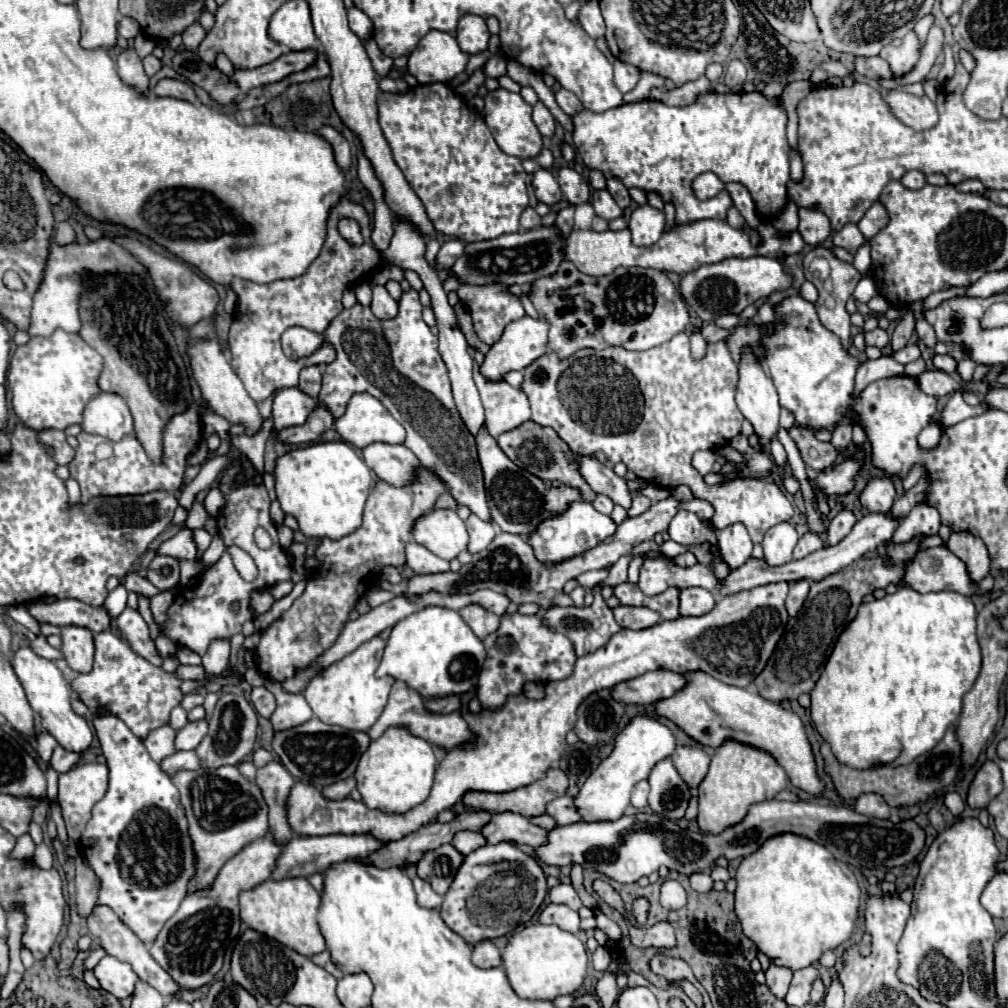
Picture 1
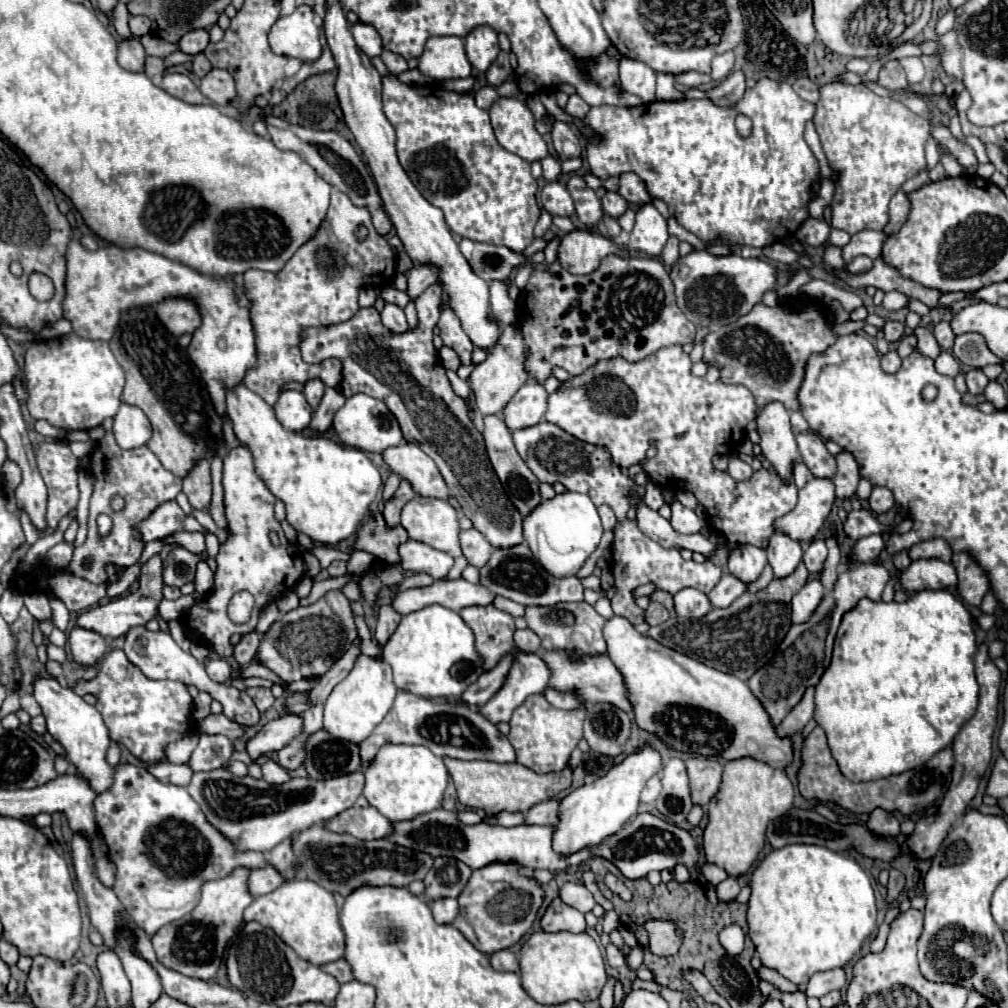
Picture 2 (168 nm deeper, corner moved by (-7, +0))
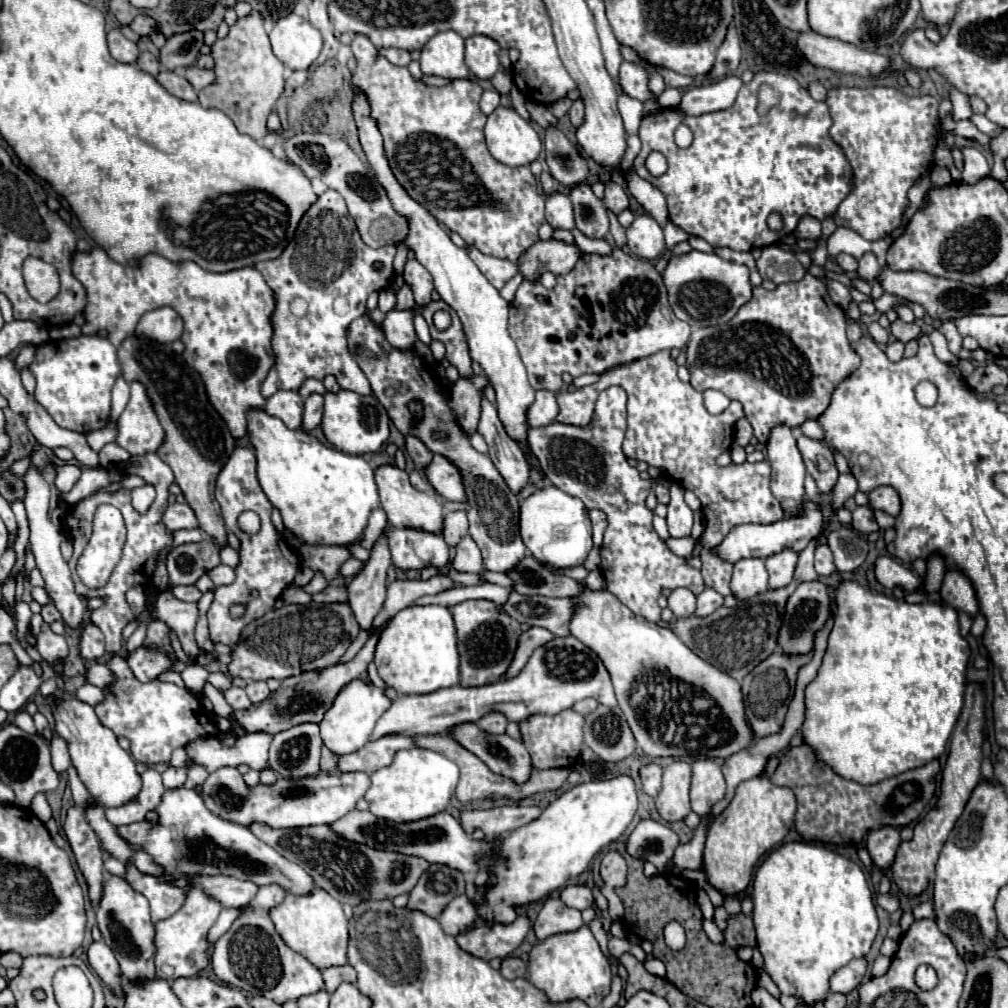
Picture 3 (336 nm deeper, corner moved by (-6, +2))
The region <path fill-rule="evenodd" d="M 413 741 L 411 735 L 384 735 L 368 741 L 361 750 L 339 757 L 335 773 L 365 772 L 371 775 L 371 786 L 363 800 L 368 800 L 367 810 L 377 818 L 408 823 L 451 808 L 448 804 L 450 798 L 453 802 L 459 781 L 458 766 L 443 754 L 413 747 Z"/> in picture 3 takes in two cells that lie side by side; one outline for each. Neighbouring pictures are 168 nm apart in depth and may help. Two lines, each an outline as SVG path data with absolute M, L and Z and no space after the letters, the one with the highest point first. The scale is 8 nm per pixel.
M384 735L368 741L361 750L339 757L335 773L365 772L372 775L380 768L390 766L397 751L413 747L411 735Z
M410 747L397 751L390 766L380 768L371 775L371 786L363 800L368 800L370 806L367 810L377 818L396 823L414 822L450 810L448 804L450 798L453 802L458 781L459 769L455 762L433 750Z

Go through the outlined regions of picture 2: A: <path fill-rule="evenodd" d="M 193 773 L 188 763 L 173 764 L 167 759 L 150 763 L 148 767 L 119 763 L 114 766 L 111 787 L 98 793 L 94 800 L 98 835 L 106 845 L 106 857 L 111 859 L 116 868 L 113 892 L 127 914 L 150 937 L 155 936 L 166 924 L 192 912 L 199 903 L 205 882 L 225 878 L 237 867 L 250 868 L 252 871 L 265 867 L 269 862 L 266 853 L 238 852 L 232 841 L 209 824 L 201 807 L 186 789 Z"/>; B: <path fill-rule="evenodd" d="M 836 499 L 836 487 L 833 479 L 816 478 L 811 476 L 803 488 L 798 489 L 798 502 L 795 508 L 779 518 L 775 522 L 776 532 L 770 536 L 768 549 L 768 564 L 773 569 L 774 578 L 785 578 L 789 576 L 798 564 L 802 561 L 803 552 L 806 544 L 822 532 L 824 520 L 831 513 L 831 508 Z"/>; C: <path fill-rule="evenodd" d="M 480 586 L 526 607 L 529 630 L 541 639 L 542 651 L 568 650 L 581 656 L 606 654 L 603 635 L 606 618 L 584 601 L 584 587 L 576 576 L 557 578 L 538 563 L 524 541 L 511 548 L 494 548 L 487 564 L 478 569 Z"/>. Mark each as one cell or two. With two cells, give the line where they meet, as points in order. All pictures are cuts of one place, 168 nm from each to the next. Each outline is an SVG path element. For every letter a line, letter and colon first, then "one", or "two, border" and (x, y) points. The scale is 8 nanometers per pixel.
A: two, border (146, 769), (162, 781), (185, 787)
B: two, border (776, 531), (783, 531), (804, 544)
C: two, border (583, 601), (562, 602), (552, 606), (526, 607)

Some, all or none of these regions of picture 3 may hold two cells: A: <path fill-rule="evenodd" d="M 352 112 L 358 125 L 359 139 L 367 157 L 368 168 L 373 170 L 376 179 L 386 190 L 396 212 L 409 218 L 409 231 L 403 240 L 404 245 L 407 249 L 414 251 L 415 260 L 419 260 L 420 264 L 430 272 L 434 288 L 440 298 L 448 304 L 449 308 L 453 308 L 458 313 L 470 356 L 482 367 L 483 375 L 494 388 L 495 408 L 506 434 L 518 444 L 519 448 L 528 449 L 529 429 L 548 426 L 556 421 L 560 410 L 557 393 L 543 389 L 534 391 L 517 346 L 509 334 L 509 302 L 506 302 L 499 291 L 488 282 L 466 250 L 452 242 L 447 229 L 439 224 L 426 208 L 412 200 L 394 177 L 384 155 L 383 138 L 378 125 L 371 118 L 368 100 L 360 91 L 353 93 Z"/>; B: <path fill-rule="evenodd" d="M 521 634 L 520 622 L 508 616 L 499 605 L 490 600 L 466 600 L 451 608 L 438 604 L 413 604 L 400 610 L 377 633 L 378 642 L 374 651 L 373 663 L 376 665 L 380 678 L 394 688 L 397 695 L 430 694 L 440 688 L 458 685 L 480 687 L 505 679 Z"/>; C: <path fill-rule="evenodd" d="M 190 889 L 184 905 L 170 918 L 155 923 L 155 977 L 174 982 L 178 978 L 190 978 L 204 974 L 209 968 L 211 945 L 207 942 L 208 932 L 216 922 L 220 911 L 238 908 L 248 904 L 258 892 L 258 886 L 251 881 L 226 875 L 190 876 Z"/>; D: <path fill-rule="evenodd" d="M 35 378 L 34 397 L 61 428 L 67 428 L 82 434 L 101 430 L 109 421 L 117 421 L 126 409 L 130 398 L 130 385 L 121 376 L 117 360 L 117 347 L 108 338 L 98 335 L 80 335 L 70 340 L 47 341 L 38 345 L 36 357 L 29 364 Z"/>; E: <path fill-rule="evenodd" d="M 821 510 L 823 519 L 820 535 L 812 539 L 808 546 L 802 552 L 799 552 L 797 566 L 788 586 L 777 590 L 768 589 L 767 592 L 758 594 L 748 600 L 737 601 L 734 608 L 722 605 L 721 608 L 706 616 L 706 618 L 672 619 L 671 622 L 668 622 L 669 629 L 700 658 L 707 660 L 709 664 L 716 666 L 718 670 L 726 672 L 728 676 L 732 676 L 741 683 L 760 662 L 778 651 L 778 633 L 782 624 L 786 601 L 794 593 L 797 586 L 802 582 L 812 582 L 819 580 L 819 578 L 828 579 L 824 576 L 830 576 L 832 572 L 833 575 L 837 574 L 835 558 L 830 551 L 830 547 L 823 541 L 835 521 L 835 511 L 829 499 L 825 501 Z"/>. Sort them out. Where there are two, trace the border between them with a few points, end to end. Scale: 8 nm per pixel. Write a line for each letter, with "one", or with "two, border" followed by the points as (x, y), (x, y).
A: two, border (535, 391), (533, 402), (528, 407), (526, 413), (527, 423), (531, 426)
B: two, border (450, 608), (459, 655), (459, 684)
C: two, border (190, 888), (198, 886), (205, 894), (213, 898), (222, 909)
D: two, border (120, 374), (111, 388), (108, 417), (110, 419)
E: two, border (822, 540), (815, 548), (813, 561), (815, 571), (820, 577)

